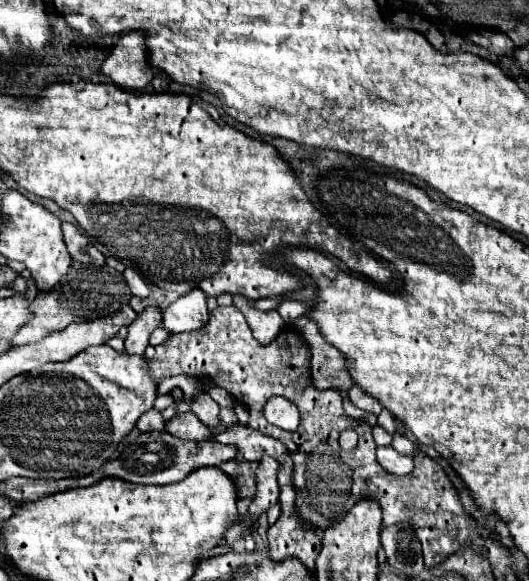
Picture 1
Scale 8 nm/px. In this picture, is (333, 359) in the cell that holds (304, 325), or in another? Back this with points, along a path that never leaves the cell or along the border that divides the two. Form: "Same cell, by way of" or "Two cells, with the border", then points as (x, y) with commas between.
Same cell, by way of (318, 344)

